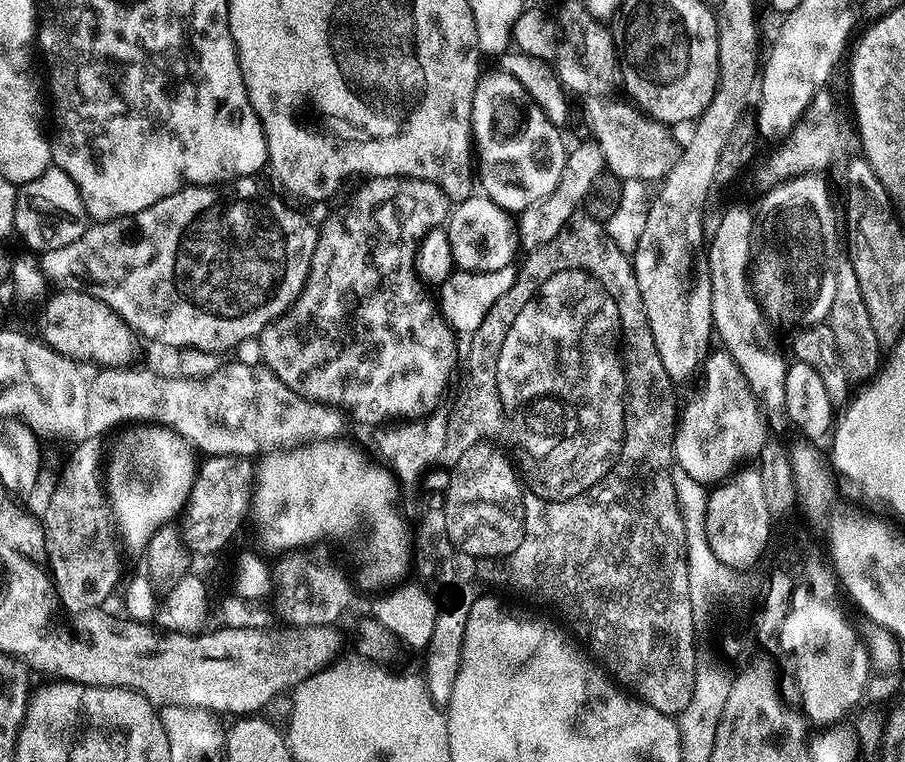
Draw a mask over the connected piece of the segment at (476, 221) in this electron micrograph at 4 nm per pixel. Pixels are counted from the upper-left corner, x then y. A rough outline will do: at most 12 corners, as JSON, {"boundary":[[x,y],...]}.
{"boundary":[[473,194],[446,221],[462,272],[513,263],[518,224],[490,197]]}

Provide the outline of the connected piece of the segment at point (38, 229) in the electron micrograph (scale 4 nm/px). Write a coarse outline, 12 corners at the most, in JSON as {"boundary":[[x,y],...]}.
{"boundary":[[49,166],[19,185],[15,235],[43,254],[82,238],[78,186]]}

